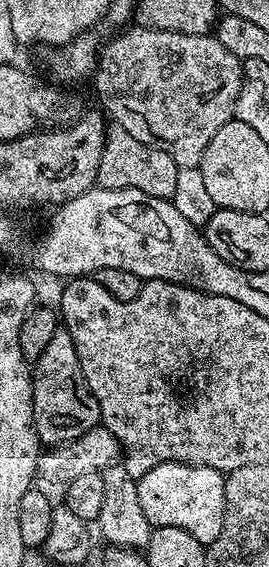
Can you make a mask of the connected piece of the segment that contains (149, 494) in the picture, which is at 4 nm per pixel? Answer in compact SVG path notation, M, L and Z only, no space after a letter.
M172 460L153 466L153 470L138 477L137 498L141 498L141 510L145 510L145 518L149 518L149 522L155 528L177 526L193 534L193 538L197 538L197 542L201 542L204 546L210 546L221 534L221 526L225 518L225 476L224 473L213 470L209 466L178 464Z

